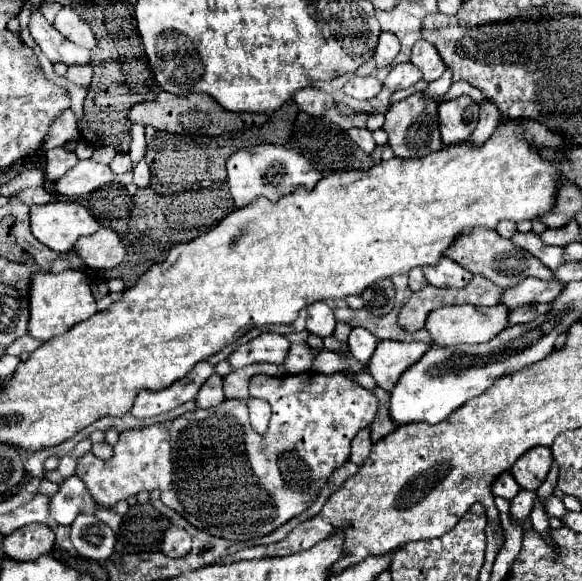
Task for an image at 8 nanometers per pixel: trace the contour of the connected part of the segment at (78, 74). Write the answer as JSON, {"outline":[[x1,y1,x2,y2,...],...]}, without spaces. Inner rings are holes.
{"outline":[[71,66,69,70,67,70,67,78,69,78,69,82,73,82,73,84,77,84,77,86,81,86,81,88,89,88,91,86,91,78,93,78,93,70,91,70,91,66]]}

